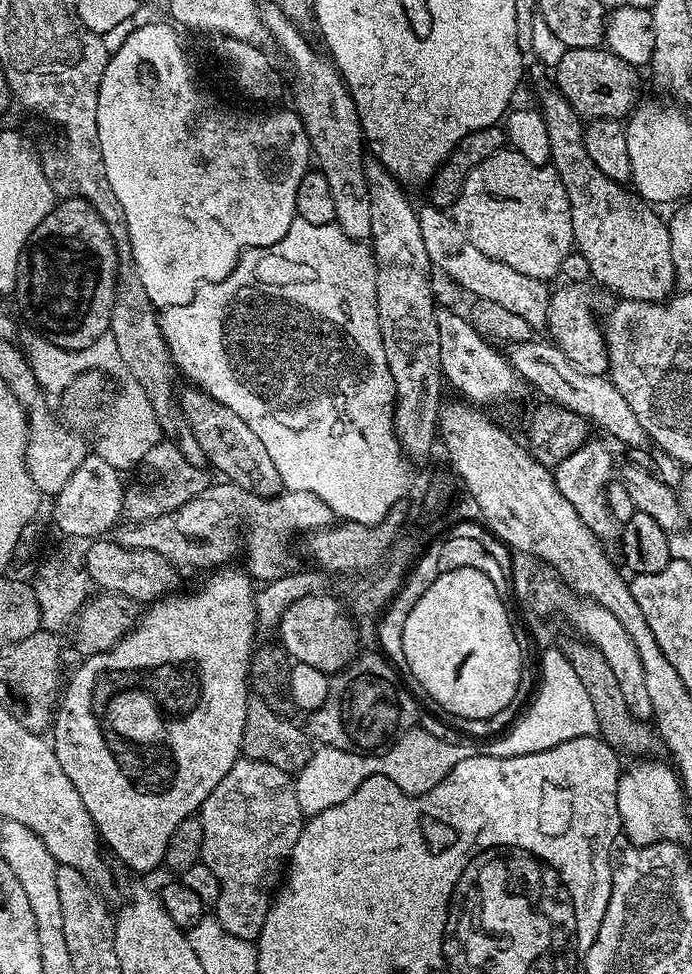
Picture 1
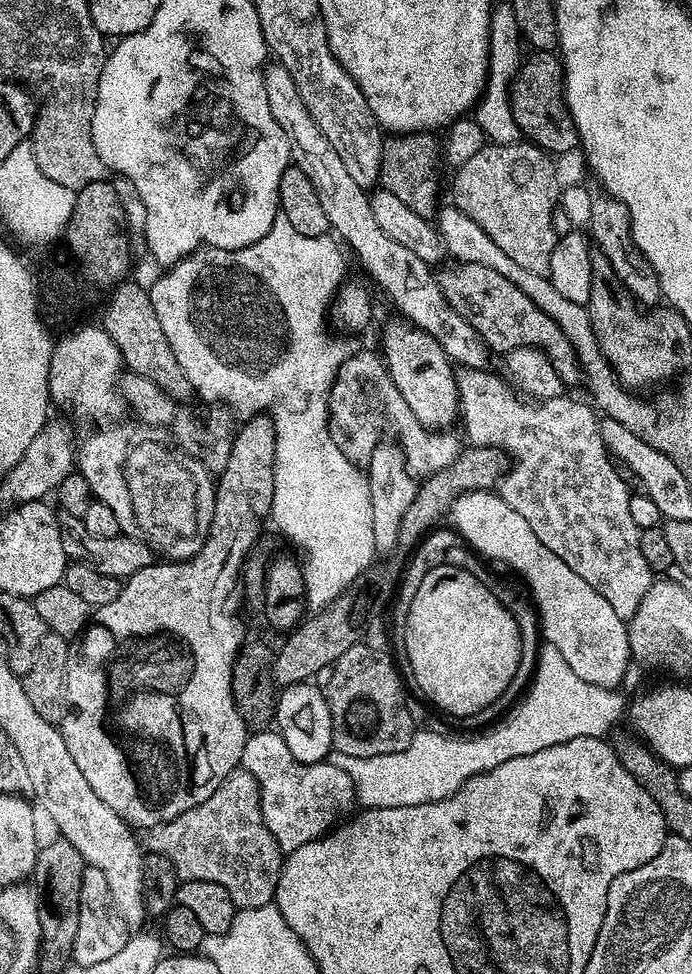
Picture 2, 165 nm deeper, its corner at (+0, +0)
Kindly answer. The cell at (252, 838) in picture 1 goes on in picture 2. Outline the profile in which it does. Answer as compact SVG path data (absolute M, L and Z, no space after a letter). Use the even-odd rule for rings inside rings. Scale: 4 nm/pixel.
M243 770L231 772L220 783L218 790L214 790L214 794L206 798L206 802L186 810L186 814L178 814L178 818L170 822L147 829L145 836L148 837L143 838L143 847L151 855L163 856L172 863L172 868L181 881L218 882L218 886L222 886L222 890L230 894L232 903L237 909L266 906L276 899L282 853L264 824L260 813L260 787L256 785L256 779L249 772Z

